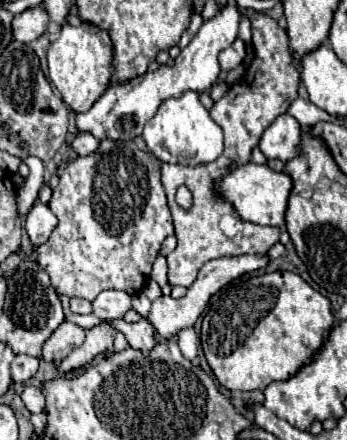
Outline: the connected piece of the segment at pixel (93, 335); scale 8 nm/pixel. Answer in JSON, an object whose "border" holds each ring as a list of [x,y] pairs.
{"border":[[[101,322],[93,328],[89,328],[85,342],[79,348],[75,348],[63,362],[59,362],[59,366],[57,366],[59,374],[87,366],[95,356],[103,354],[105,350],[113,350],[115,334],[117,334],[117,330],[109,322]]]}

